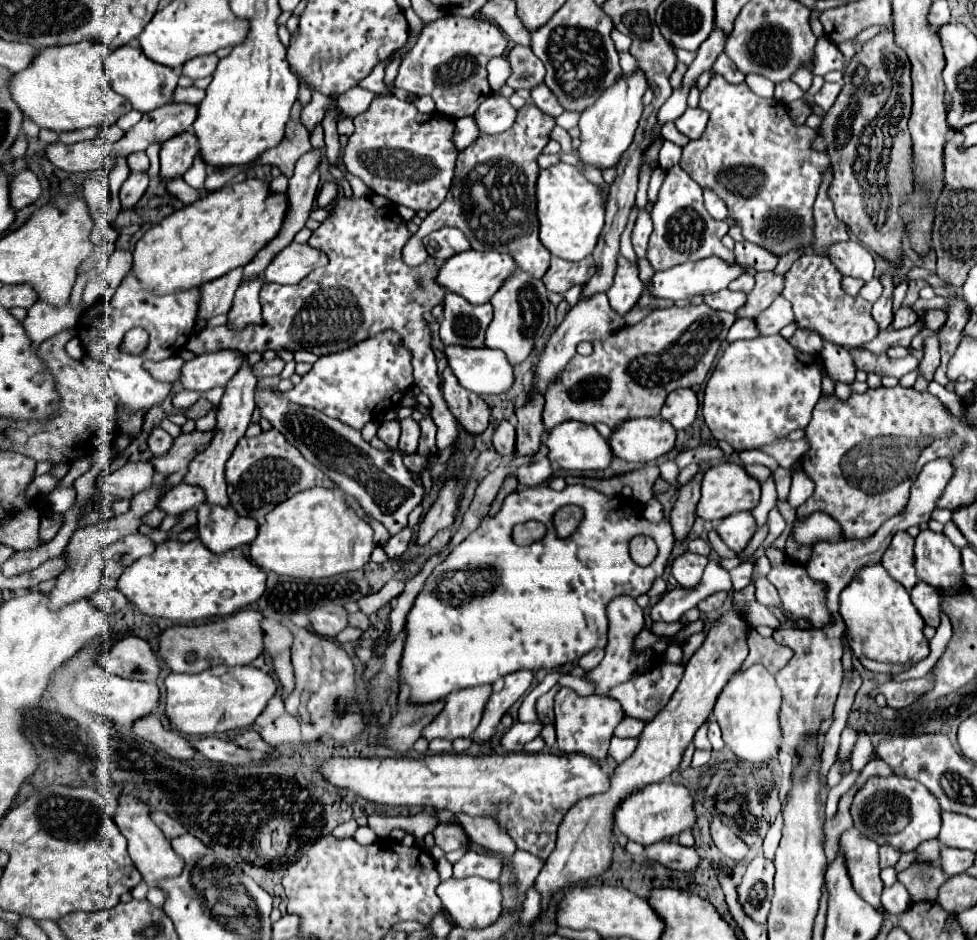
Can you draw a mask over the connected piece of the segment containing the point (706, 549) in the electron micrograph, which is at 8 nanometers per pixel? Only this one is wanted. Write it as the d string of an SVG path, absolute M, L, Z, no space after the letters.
M700 537L690 539L690 541L688 541L688 549L690 549L692 553L698 553L698 555L710 555L710 551L712 551L712 547L708 545L708 541L704 541L704 539L700 539Z

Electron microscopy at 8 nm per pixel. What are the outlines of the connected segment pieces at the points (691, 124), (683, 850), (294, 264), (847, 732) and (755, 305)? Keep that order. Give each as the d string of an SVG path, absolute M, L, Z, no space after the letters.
M688 107L682 117L676 119L676 129L686 135L688 139L696 139L704 133L704 125L708 123L708 113L702 109L692 109Z
M660 841L654 845L646 845L644 855L650 861L674 871L692 871L700 863L700 857L694 847L682 847L676 841Z
M292 241L292 245L284 247L272 265L264 271L264 277L268 283L280 283L280 285L294 285L296 281L302 281L312 269L324 267L328 263L328 257L324 251L310 247L308 243L300 245Z
M846 727L842 731L842 743L838 751L838 757L842 759L842 769L848 769L848 749L852 749L854 743L856 743L856 731L852 727Z
M766 271L766 273L756 273L754 277L756 277L756 287L748 295L746 303L736 311L738 317L756 319L780 295L780 289L782 289L782 283L784 283L784 275L774 275L772 271Z

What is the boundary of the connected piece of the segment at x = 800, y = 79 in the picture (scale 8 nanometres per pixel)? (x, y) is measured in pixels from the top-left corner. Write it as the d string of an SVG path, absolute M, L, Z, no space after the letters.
M798 67L798 73L794 73L792 81L802 89L802 91L808 91L808 87L812 85L812 73L808 67Z

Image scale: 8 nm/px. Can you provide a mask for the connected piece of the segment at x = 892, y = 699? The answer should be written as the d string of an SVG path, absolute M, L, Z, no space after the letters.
M932 671L926 677L920 679L908 679L908 681L888 681L880 687L880 693L886 697L888 707L902 709L912 703L916 703L924 693L928 693L932 687Z

